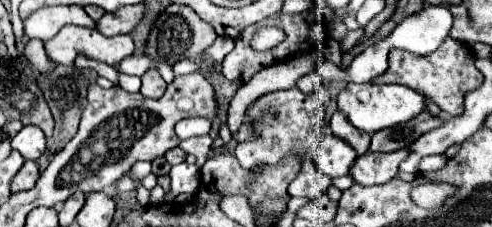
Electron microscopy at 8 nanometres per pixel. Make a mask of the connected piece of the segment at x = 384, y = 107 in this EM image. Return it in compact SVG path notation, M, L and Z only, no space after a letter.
M349 83L337 97L339 109L349 117L349 121L367 133L375 133L385 127L393 127L405 121L411 121L419 113L427 111L427 99L405 85L357 85Z

